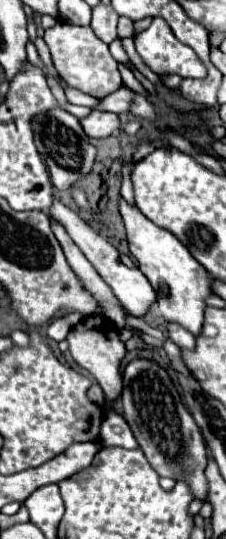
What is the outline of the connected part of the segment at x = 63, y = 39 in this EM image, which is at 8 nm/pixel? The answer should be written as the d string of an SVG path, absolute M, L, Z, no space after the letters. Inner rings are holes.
M58 21L55 27L45 31L43 39L51 51L51 59L53 59L53 65L59 77L67 85L95 99L105 99L109 93L121 87L121 75L117 71L117 61L111 57L109 47L93 33L91 27L75 27L75 25Z

